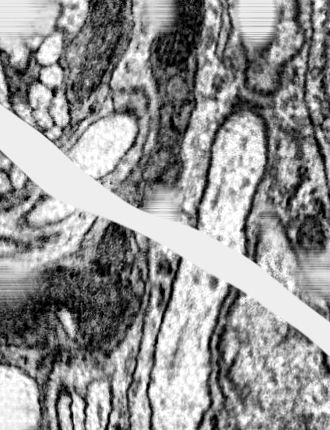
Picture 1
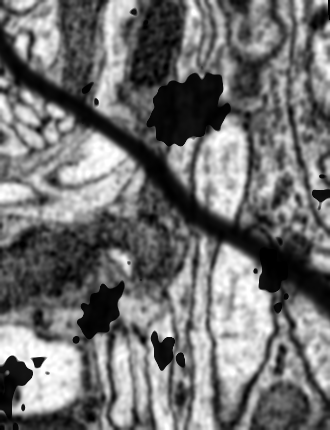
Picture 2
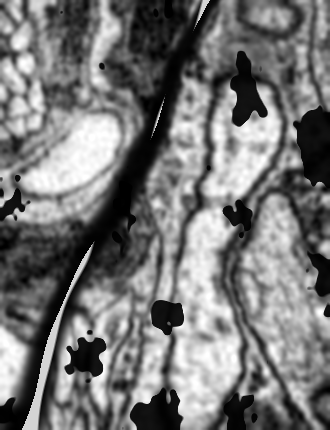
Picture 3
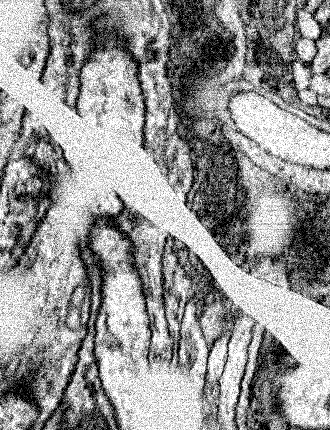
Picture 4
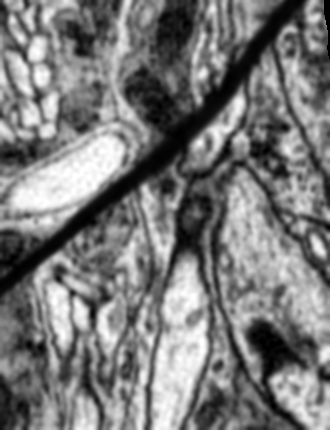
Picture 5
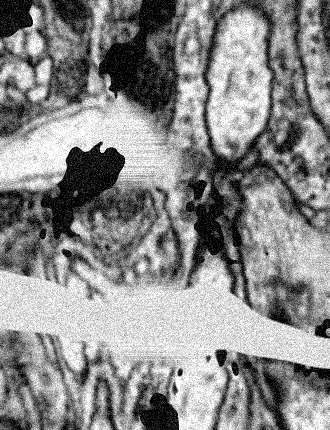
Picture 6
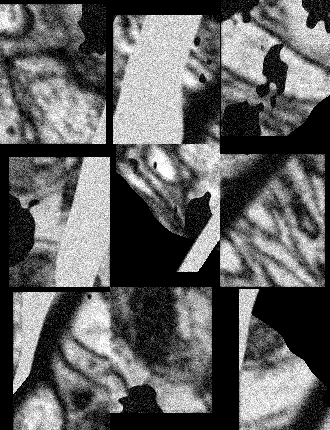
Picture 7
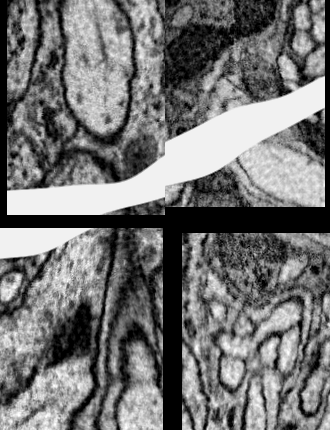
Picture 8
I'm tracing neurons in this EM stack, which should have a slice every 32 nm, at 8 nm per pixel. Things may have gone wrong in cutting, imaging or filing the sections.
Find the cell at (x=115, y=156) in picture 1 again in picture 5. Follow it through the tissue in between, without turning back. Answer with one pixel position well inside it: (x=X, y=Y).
(x=61, y=184)

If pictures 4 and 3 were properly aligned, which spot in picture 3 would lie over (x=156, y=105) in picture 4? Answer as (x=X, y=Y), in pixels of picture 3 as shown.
(x=191, y=122)

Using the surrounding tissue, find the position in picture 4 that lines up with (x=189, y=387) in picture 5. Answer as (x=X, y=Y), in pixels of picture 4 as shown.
(x=119, y=411)

